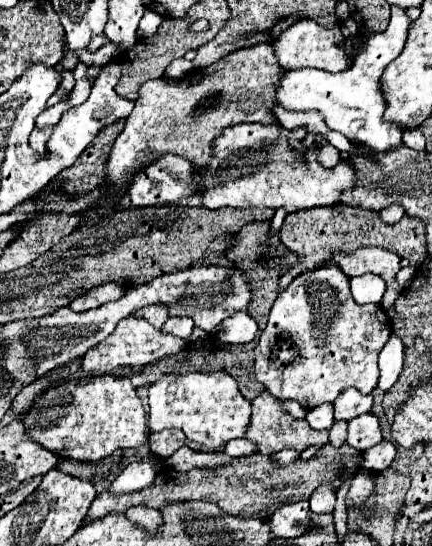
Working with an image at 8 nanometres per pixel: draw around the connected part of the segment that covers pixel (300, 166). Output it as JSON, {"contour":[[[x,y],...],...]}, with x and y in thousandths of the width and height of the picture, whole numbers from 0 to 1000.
{"contour":[[[558,225],[535,229],[530,236],[512,240],[512,251],[493,262],[493,288],[484,302],[456,306],[447,302],[447,324],[475,339],[475,353],[456,353],[465,364],[465,375],[479,383],[512,383],[512,379],[660,379],[664,390],[692,386],[692,383],[720,383],[720,379],[752,379],[785,372],[785,357],[799,346],[817,342],[822,313],[803,295],[789,295],[771,310],[748,310],[734,295],[734,277],[757,258],[743,247],[711,244],[706,236],[664,240],[650,229],[604,229],[604,225]]]}

